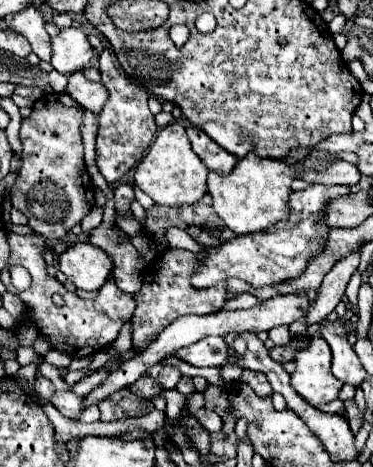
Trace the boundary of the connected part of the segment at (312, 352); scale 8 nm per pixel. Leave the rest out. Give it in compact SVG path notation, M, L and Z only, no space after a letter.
M322 337L312 339L306 349L296 353L294 361L296 371L292 373L290 383L296 393L306 399L306 403L310 403L312 407L320 407L338 399L344 383L332 375L332 351Z

